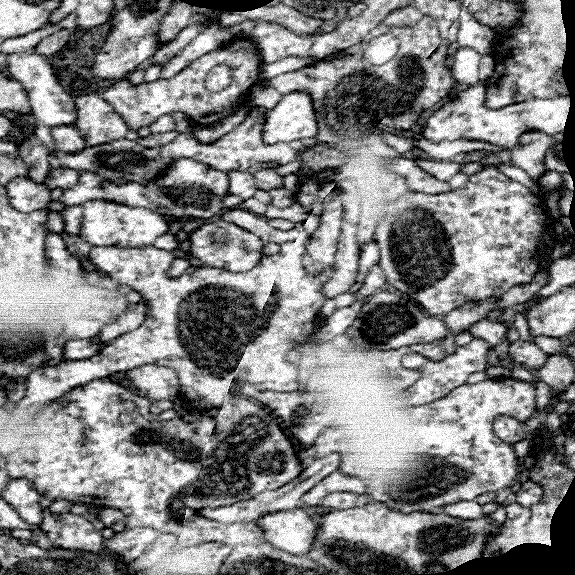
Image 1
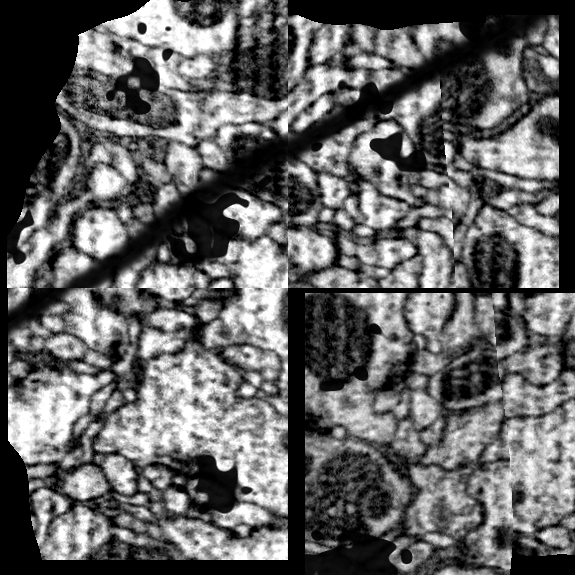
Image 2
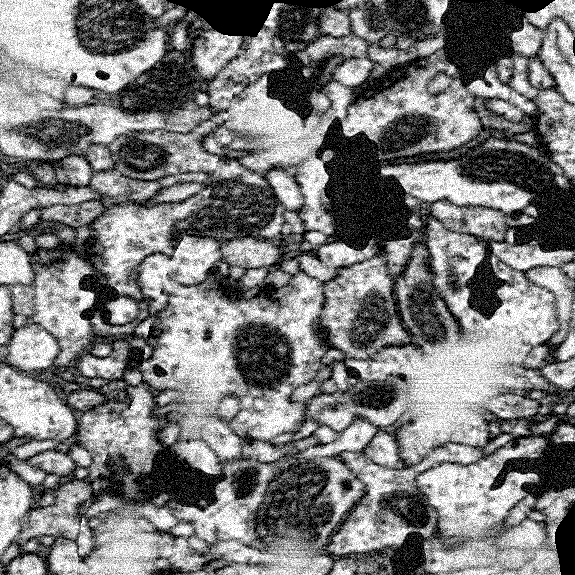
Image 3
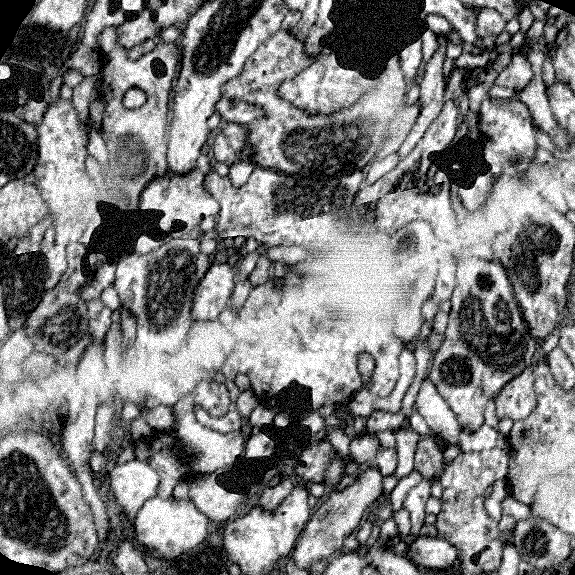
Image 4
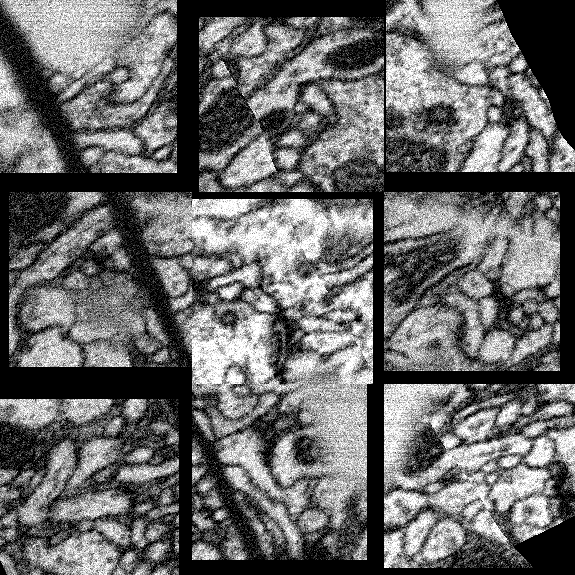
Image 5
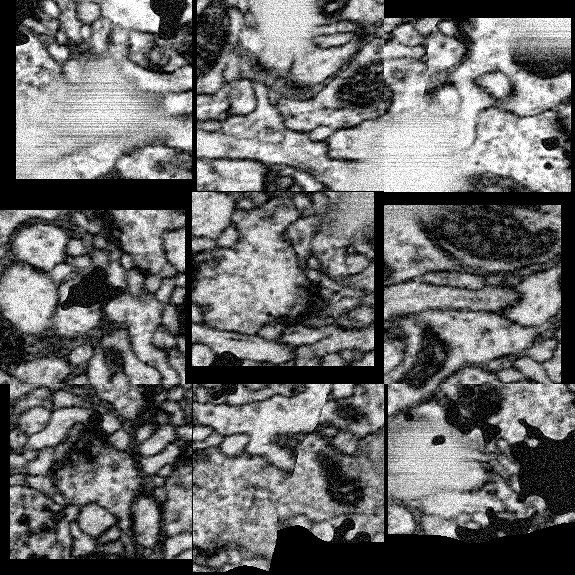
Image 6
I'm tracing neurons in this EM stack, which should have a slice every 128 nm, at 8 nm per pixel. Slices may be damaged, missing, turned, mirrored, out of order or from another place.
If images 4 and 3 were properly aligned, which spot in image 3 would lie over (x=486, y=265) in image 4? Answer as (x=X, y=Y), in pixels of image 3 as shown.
(x=363, y=475)

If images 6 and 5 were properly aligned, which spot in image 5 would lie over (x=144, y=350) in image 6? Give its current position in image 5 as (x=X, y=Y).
(x=160, y=411)

